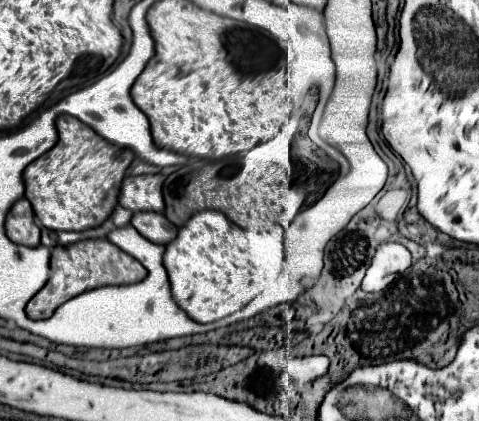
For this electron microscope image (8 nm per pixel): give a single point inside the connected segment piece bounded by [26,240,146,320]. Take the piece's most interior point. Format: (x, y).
(89, 264)

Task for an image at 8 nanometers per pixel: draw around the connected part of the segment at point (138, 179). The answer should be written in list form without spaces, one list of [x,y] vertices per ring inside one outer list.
[[[162,174],[154,176],[128,176],[122,182],[120,190],[120,206],[132,210],[132,212],[164,212],[164,200],[162,200]]]

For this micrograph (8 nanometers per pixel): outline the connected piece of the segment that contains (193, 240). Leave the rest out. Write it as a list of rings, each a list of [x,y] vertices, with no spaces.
[[[202,210],[180,228],[176,240],[166,246],[164,268],[176,304],[200,324],[238,312],[260,292],[254,280],[254,266],[248,260],[244,230],[218,210]]]

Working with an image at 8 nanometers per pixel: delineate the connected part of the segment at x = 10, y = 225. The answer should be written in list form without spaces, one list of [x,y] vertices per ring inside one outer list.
[[[20,198],[8,212],[6,234],[16,244],[24,244],[24,246],[40,244],[40,228],[34,224],[34,212],[26,198]]]

